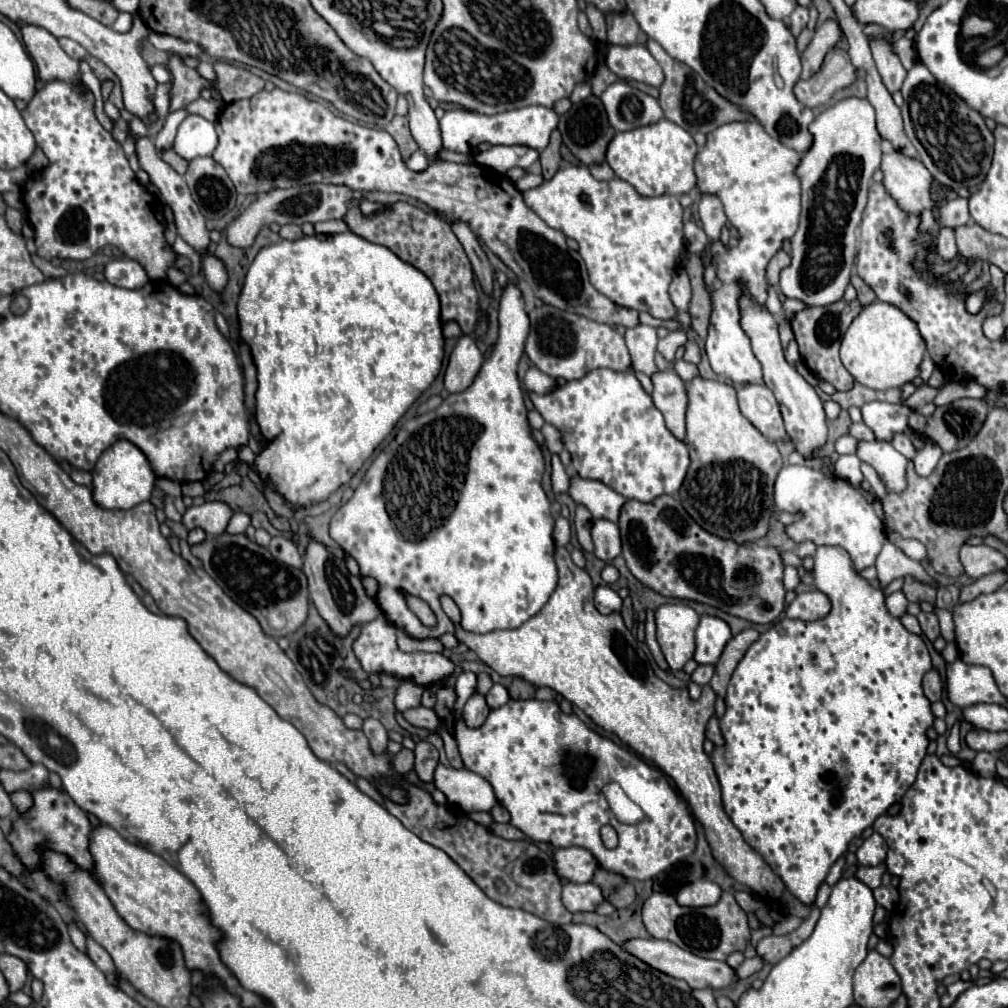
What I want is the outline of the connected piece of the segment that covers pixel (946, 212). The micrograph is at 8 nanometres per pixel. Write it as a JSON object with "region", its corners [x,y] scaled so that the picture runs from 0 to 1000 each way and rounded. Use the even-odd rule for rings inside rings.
{"region":[[[944,196],[933,206],[933,218],[931,224],[954,224],[962,220],[962,210],[960,210],[960,198],[958,196]]]}

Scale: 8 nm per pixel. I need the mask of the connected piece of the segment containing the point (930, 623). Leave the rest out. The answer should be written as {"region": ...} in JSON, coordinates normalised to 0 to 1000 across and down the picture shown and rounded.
{"region":[[[913,607],[911,611],[911,617],[913,617],[913,623],[917,627],[917,631],[921,635],[929,635],[933,631],[933,623],[931,623],[931,613],[929,613],[929,607]]]}

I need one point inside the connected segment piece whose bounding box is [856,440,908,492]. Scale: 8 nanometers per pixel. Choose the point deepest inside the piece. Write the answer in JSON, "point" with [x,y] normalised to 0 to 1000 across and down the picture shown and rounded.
{"point":[884,461]}

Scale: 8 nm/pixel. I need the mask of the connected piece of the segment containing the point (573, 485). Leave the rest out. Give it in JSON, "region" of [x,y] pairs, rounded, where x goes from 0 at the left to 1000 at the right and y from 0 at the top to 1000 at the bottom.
{"region":[[[573,470],[565,472],[563,490],[567,492],[567,496],[571,500],[581,502],[591,516],[601,514],[601,516],[611,518],[613,508],[615,508],[617,500],[621,498],[619,492],[613,492],[613,488],[609,488],[607,484],[601,484],[601,480],[597,480],[593,476],[581,476]]]}

